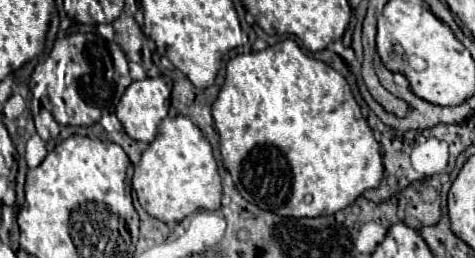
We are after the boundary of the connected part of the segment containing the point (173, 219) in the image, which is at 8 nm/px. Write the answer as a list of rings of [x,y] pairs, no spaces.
[[[179,115],[175,119],[165,117],[161,121],[157,137],[143,151],[141,161],[135,167],[133,191],[137,193],[137,199],[139,199],[141,207],[149,215],[157,217],[163,223],[179,223],[181,219],[185,219],[187,215],[191,215],[191,213],[195,213],[199,209],[215,211],[215,209],[221,207],[221,177],[219,177],[219,171],[217,171],[213,149],[211,149],[209,141],[203,137],[201,129],[197,125],[193,125],[191,119]]]

